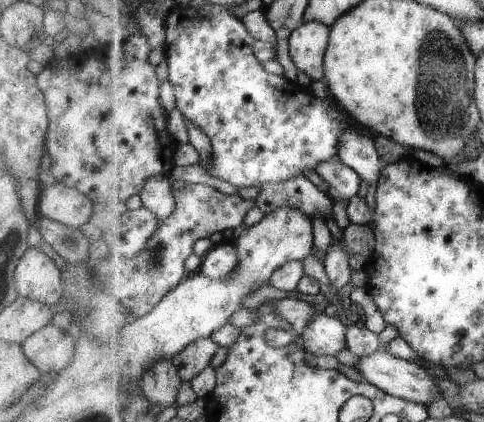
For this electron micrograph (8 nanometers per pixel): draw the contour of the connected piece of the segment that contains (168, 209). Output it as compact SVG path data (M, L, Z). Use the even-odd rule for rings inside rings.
M167 175L151 177L146 181L136 203L146 206L162 221L174 211L176 205L173 182Z

